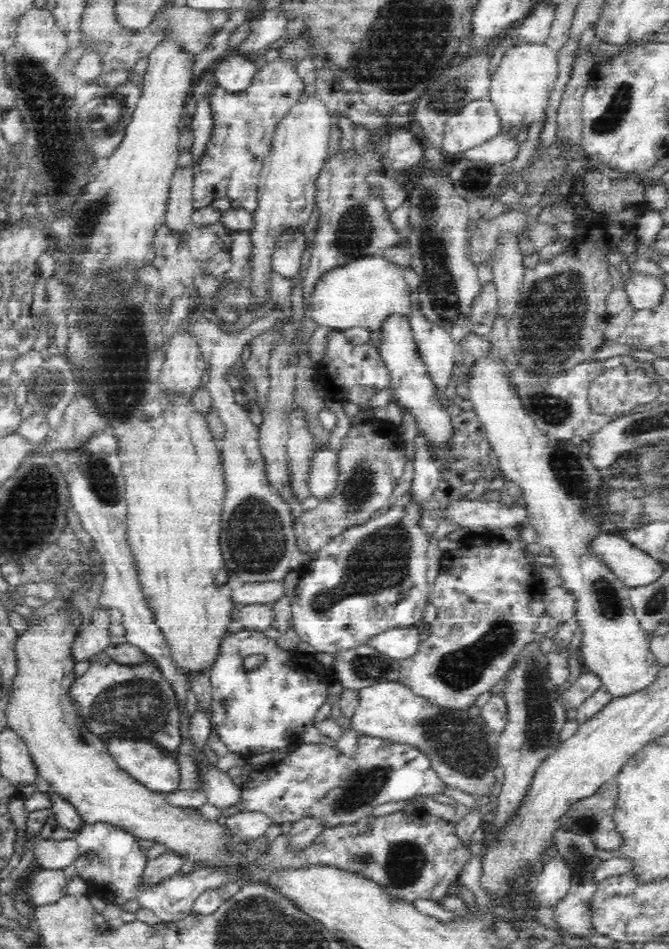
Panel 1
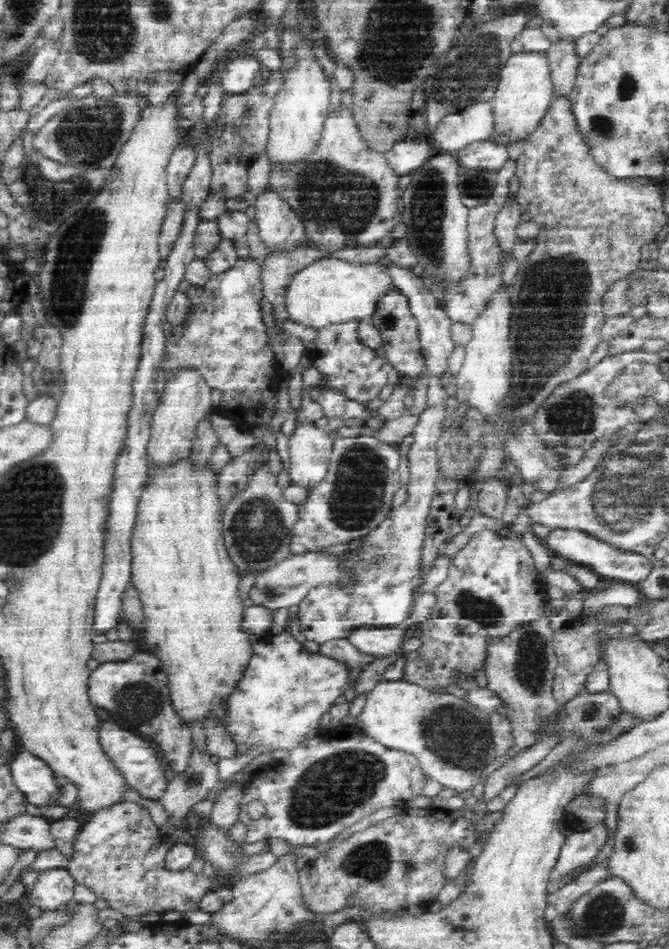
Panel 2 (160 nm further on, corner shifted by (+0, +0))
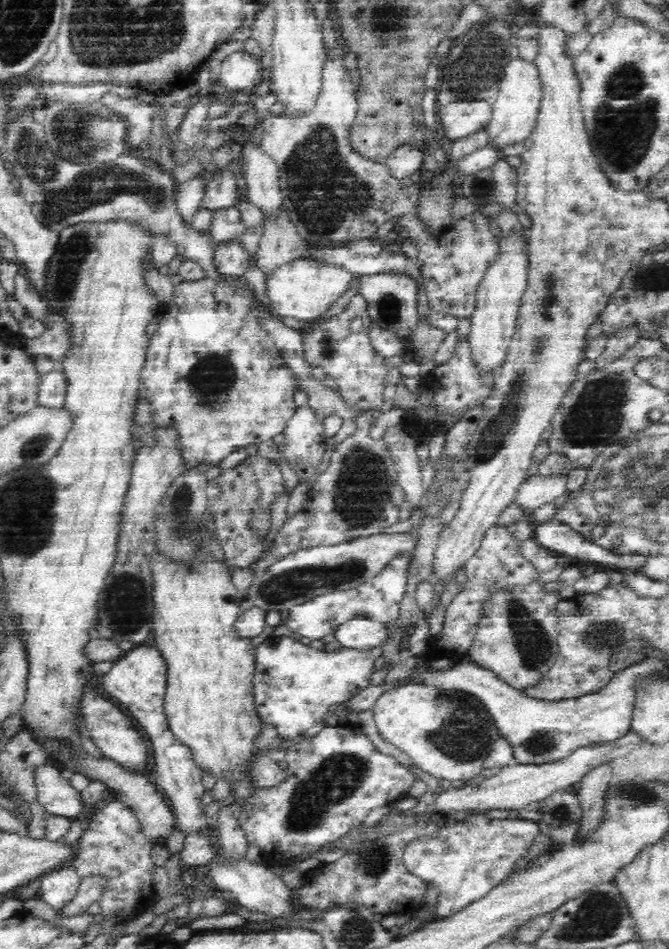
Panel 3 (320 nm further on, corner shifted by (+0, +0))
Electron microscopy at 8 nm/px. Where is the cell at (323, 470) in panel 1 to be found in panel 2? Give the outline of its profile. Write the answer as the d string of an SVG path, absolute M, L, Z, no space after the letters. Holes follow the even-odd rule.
M295 423L295 429L289 440L289 453L291 458L291 470L289 472L292 483L312 492L328 474L330 468L330 456L333 450L333 439L328 437L325 430L315 424L300 425Z

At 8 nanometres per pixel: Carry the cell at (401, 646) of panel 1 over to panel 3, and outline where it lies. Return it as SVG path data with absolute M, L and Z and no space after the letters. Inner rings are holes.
M352 618L349 623L341 624L334 635L345 647L365 652L382 648L390 636L390 626L370 618Z

